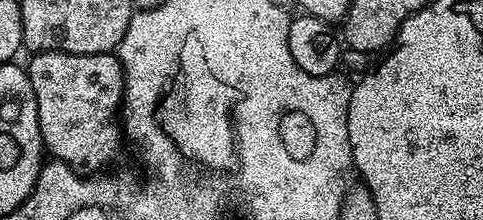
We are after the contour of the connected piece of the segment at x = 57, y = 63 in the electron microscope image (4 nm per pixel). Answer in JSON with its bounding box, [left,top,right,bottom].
[26,52,124,174]

